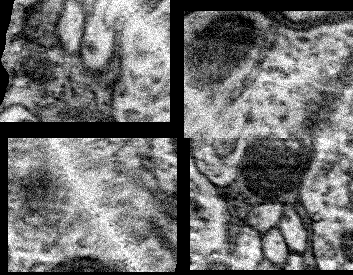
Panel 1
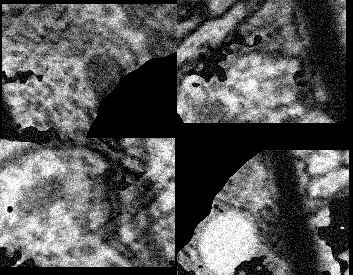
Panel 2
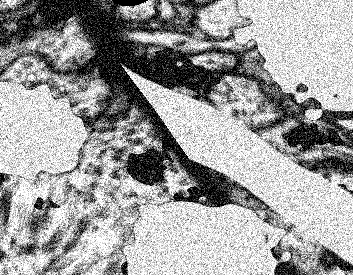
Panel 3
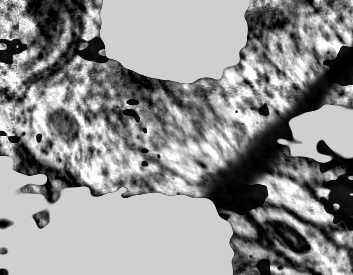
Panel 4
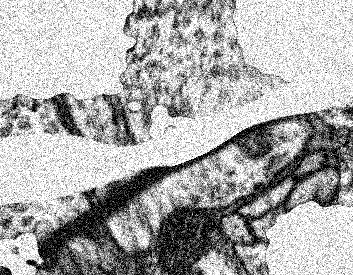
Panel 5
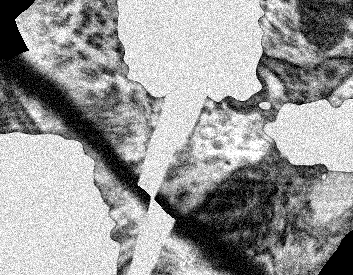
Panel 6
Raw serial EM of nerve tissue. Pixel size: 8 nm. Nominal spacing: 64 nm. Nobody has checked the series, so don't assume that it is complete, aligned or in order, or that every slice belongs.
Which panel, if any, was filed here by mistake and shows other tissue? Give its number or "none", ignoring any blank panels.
3

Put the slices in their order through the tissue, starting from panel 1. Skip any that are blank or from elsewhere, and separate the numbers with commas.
1, 4, 6, 2, 5

